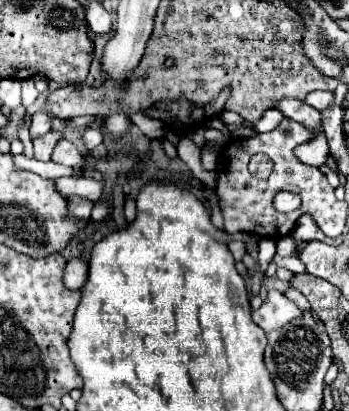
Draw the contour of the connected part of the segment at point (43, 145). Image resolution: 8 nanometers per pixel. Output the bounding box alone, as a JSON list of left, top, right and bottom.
[35,129,63,161]

